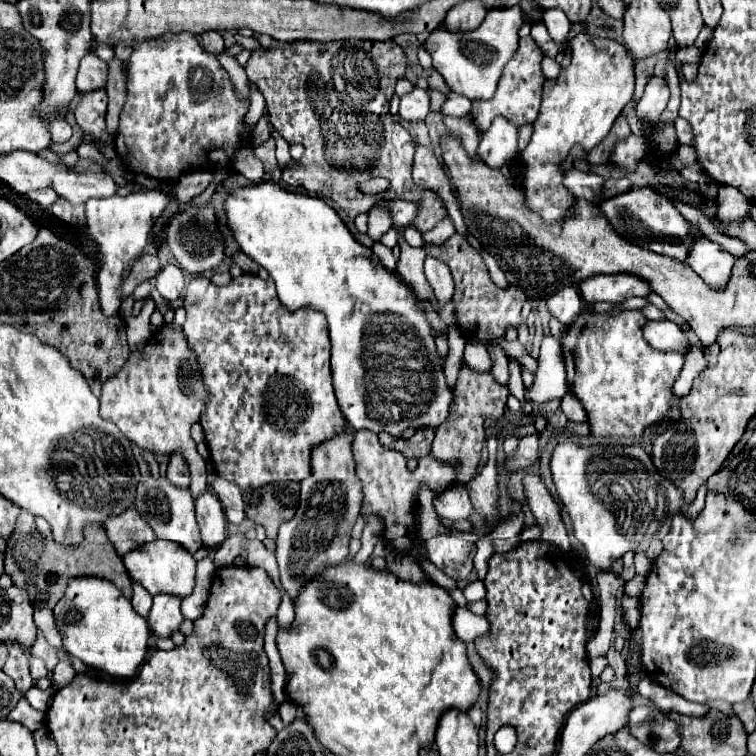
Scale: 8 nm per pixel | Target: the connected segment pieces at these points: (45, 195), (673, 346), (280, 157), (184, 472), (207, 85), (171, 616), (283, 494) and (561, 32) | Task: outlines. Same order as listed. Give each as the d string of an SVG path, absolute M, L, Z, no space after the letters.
M48 187L30 191L27 193L27 197L32 199L32 201L36 201L41 207L50 207L58 199L58 193Z
M648 321L648 327L644 327L644 339L658 351L674 351L686 357L690 353L690 345L686 341L686 335L680 325L672 321Z
M274 129L271 130L271 136L275 139L276 142L276 158L278 164L281 168L287 166L291 161L292 157L289 152L289 144L287 141Z
M172 455L170 457L166 477L168 477L168 481L172 485L176 485L180 489L188 489L190 487L190 473L188 473L188 465L184 463L182 455Z
M194 35L156 39L156 43L136 43L134 53L126 63L126 71L128 99L116 133L116 153L126 171L154 179L178 179L184 173L186 163L198 155L208 155L210 151L234 155L242 149L254 149L256 125L244 121L250 103L238 97L228 71L218 63L216 55L200 47Z
M156 595L154 605L148 615L148 627L150 635L154 637L172 637L172 633L180 631L180 625L184 621L182 609L180 609L180 599L170 597L170 595Z
M294 481L272 483L260 489L246 489L242 495L246 513L266 529L268 539L276 539L278 527L296 513L300 485Z
M560 9L544 11L542 21L544 21L544 25L548 27L548 33L550 33L550 37L554 39L554 43L560 47L560 55L558 55L558 57L562 57L562 49L564 49L564 45L566 45L568 31L570 31L572 23L570 23L568 17L564 15L564 11L560 11Z

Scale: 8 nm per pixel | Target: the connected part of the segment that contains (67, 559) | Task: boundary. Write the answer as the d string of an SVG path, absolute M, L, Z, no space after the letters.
M20 513L16 521L16 529L6 541L6 559L4 559L4 571L12 577L16 587L24 587L30 595L30 603L34 607L54 607L58 599L64 595L66 583L72 577L100 577L112 581L126 599L132 599L130 593L130 575L124 567L122 555L116 553L114 545L110 543L106 529L102 525L90 525L84 533L84 543L74 547L74 553L58 551L58 545L42 537L32 521L30 513Z

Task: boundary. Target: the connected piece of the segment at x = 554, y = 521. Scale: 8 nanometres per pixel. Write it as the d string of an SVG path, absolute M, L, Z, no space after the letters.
M528 475L524 479L524 485L526 485L528 507L532 515L536 517L538 527L542 530L541 539L559 548L565 547L567 553L571 551L569 536L566 533L564 521L560 517L560 509L556 501L552 499L552 495L548 493L548 489L544 487L542 479L538 475Z

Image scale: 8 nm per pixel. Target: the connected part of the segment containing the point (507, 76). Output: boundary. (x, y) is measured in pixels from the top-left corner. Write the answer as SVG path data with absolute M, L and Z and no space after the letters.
M524 37L520 39L520 47L516 51L516 55L508 61L508 67L504 69L504 75L498 83L498 91L492 99L488 101L474 101L476 103L476 127L480 131L488 129L488 123L492 123L492 119L496 115L506 117L508 121L516 123L518 127L524 123L534 123L538 109L540 109L540 97L542 97L542 83L546 81L544 73L542 73L541 61L544 54L538 43L532 37Z

